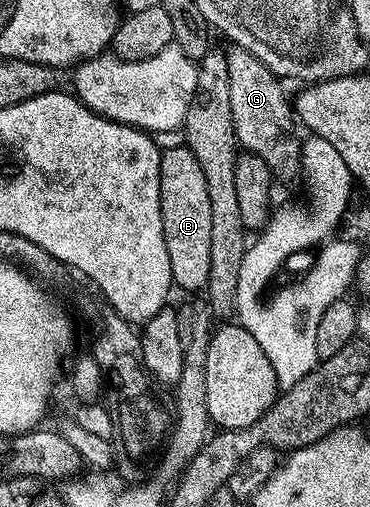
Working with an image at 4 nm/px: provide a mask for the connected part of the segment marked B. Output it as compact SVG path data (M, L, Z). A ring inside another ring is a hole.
M189 147L165 148L160 161L160 217L164 245L168 245L168 261L172 261L174 287L183 287L186 291L201 292L208 281L212 269L212 201L208 198L208 181L204 181L204 169Z

